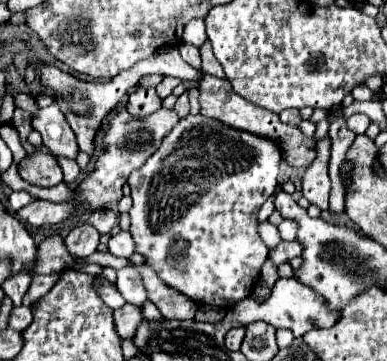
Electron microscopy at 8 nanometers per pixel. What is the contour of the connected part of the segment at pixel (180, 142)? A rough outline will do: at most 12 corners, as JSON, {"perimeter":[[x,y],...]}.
{"perimeter":[[202,114],[128,178],[144,264],[248,298],[280,148]]}

